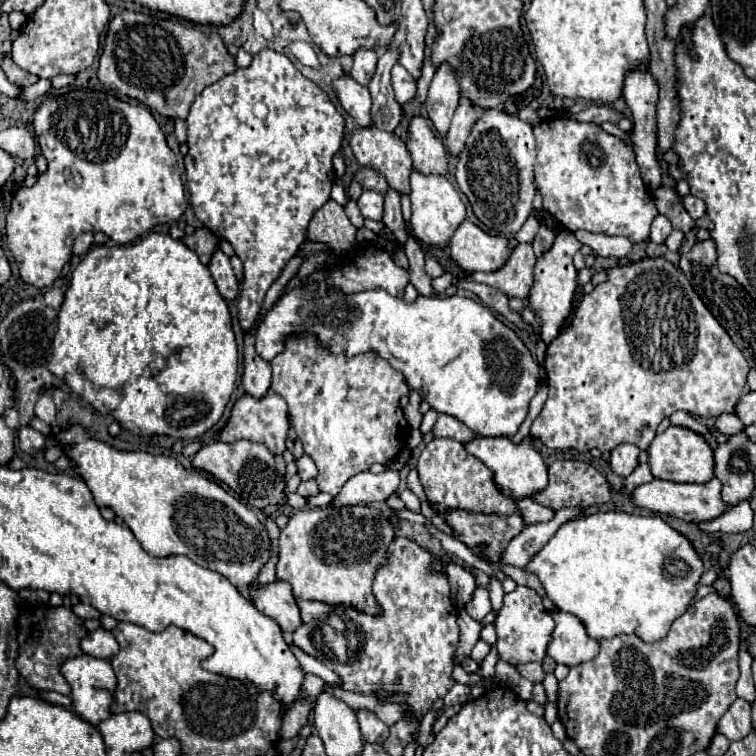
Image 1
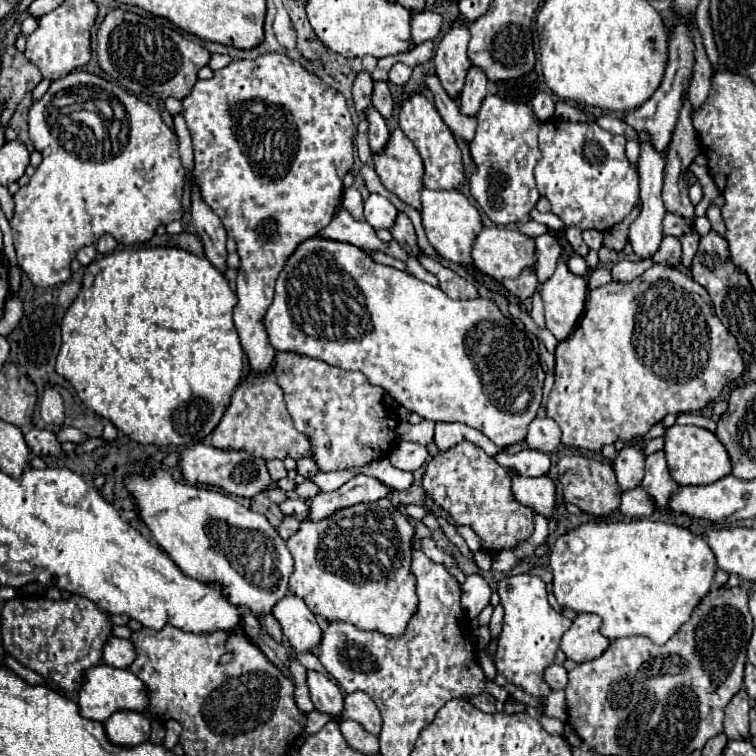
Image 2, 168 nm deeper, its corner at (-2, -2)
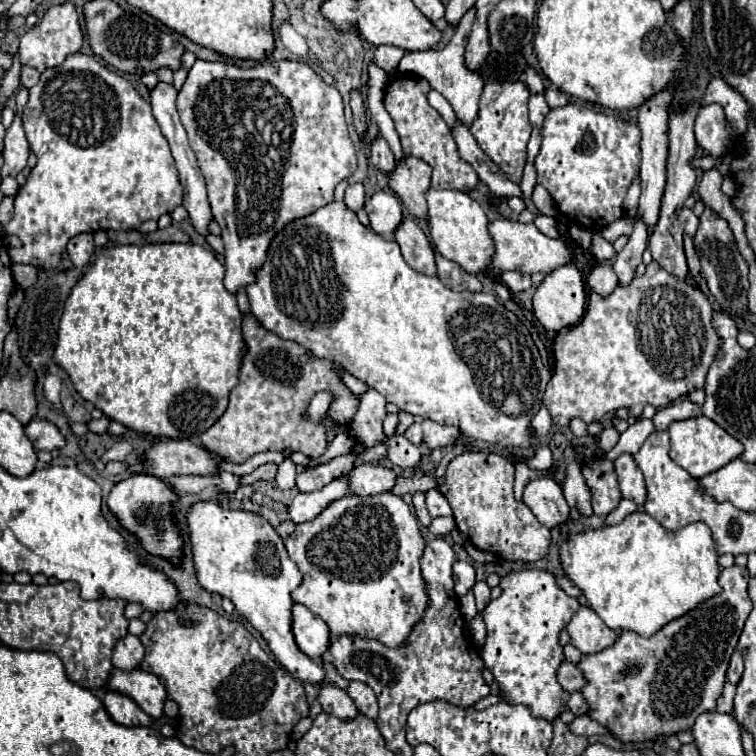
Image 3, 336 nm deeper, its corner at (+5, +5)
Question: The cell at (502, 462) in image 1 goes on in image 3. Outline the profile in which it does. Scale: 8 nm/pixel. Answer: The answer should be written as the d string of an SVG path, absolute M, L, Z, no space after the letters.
M552 477L530 481L524 489L522 499L536 515L536 519L548 529L566 523L570 515L570 507L562 495L562 489Z

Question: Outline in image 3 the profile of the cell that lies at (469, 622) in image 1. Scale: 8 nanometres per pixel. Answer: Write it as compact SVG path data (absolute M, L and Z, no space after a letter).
M478 581L472 587L472 591L474 591L474 597L476 597L476 609L482 611L488 605L488 601L490 601L490 587L488 587L486 581Z

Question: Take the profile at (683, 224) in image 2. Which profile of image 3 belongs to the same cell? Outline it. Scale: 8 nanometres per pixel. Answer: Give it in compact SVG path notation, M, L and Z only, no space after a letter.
M682 209L682 213L680 213L680 217L678 217L678 221L680 221L680 225L682 225L682 229L688 233L688 235L694 235L696 233L696 229L698 229L698 217L690 211L690 209Z

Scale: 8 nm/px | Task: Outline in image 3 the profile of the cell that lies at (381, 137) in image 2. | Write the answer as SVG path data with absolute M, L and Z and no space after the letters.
M376 137L376 139L372 141L372 145L370 145L370 163L372 163L378 171L382 171L382 173L394 171L396 159L394 159L394 155L392 155L386 139Z

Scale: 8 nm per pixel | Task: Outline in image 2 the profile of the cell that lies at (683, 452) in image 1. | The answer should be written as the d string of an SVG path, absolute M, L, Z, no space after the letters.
M673 424L671 428L667 428L663 452L665 452L665 460L667 460L671 478L681 486L713 484L731 472L731 462L729 462L725 446L719 442L719 438L713 432L697 428L697 426Z

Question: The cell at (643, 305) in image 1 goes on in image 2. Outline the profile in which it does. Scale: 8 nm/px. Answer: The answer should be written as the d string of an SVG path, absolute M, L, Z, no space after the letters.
M653 264L649 270L645 270L633 282L627 282L627 284L609 282L601 288L589 290L589 298L587 298L581 322L577 324L575 332L569 338L559 342L559 346L555 350L555 384L553 384L553 390L547 398L545 410L547 410L547 418L551 418L559 424L559 428L563 432L561 442L565 446L573 446L573 448L581 448L581 450L601 450L605 444L615 444L617 440L621 440L625 446L645 446L647 444L645 436L647 436L647 432L651 430L653 424L661 422L667 414L705 410L709 404L713 404L721 396L721 392L729 384L741 380L743 372L745 372L745 364L743 364L743 358L737 350L737 342L727 332L727 328L721 324L721 320L715 316L713 302L711 302L707 290L703 286L699 286L691 276L679 272L677 268L663 266L663 264Z

